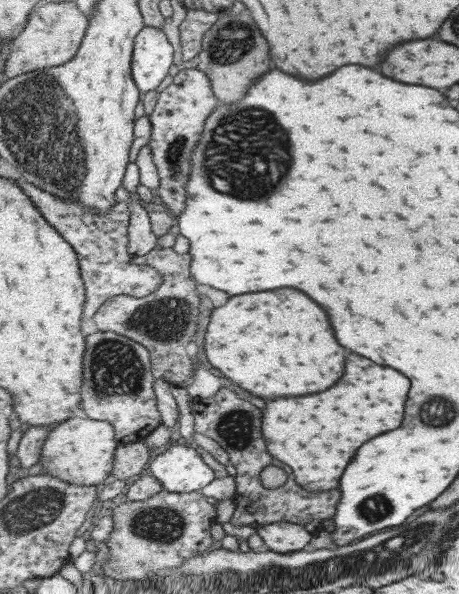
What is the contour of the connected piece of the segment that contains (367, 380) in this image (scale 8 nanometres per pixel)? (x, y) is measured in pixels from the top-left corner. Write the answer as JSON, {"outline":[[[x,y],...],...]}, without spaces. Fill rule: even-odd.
{"outline":[[[352,354],[346,364],[346,376],[342,376],[342,380],[334,388],[330,388],[330,392],[322,392],[318,396],[282,398],[268,402],[264,416],[264,432],[266,432],[266,442],[270,440],[270,454],[274,452],[272,456],[294,468],[295,478],[302,488],[310,492],[336,490],[340,487],[340,480],[348,464],[352,462],[362,444],[402,426],[408,392],[410,392],[410,378],[406,378],[402,372],[394,368],[382,368],[364,356]]]}

